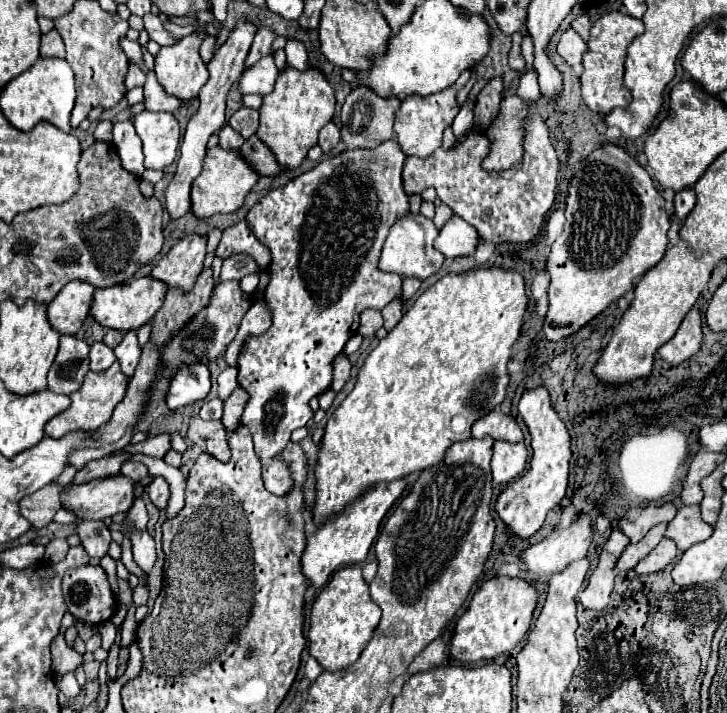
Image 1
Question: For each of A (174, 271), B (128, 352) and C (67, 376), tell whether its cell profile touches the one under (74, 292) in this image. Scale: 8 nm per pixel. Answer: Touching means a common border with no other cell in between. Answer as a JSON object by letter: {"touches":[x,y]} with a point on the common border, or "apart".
{"A":"apart","B":"apart","C":{"touches":[68,334]}}

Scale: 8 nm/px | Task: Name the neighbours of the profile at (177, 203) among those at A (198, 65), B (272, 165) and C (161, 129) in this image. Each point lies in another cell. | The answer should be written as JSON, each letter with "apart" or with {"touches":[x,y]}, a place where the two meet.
{"A":{"touches":[207,80]},"B":"apart","C":{"touches":[178,148]}}

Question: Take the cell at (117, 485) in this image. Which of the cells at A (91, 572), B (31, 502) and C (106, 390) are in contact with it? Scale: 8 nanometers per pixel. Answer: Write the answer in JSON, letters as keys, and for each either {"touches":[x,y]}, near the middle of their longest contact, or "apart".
{"A":"apart","B":{"touches":[60,498]},"C":"apart"}

